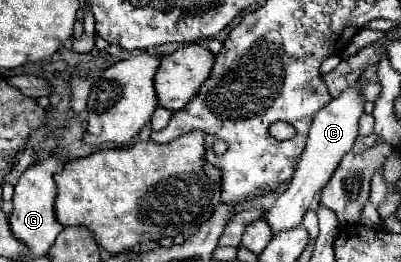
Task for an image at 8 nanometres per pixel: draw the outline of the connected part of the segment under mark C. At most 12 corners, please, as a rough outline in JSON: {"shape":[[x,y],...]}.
{"shape":[[361,76],[313,120],[295,174],[265,214],[273,232],[301,224],[351,152]]}

